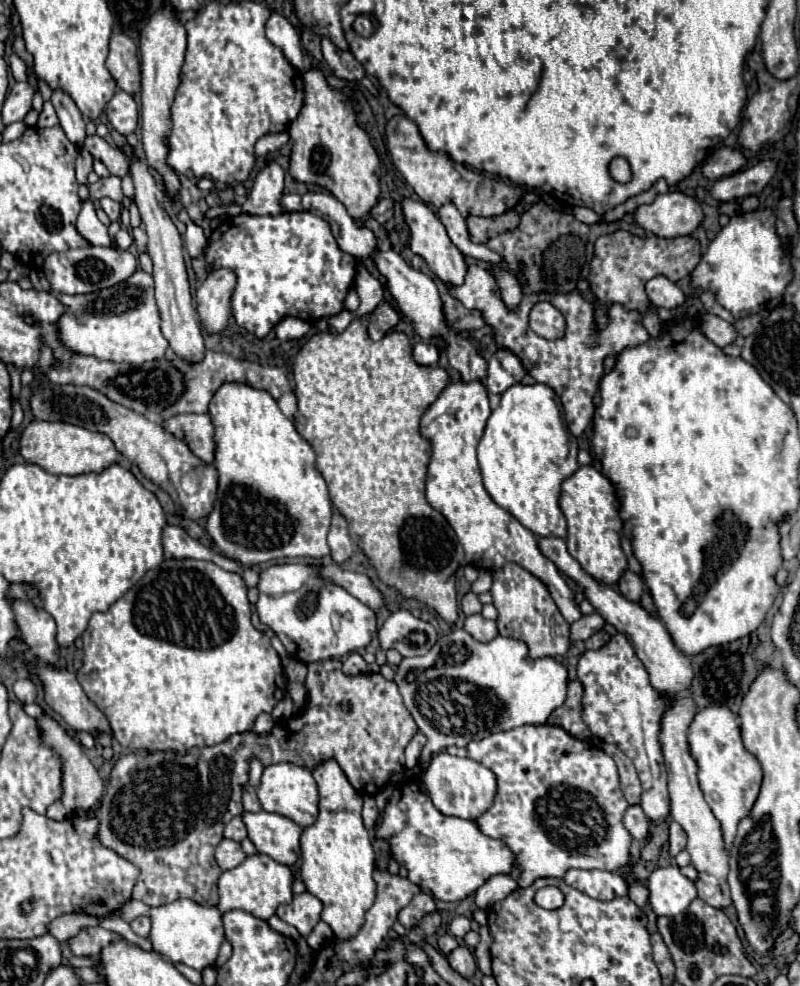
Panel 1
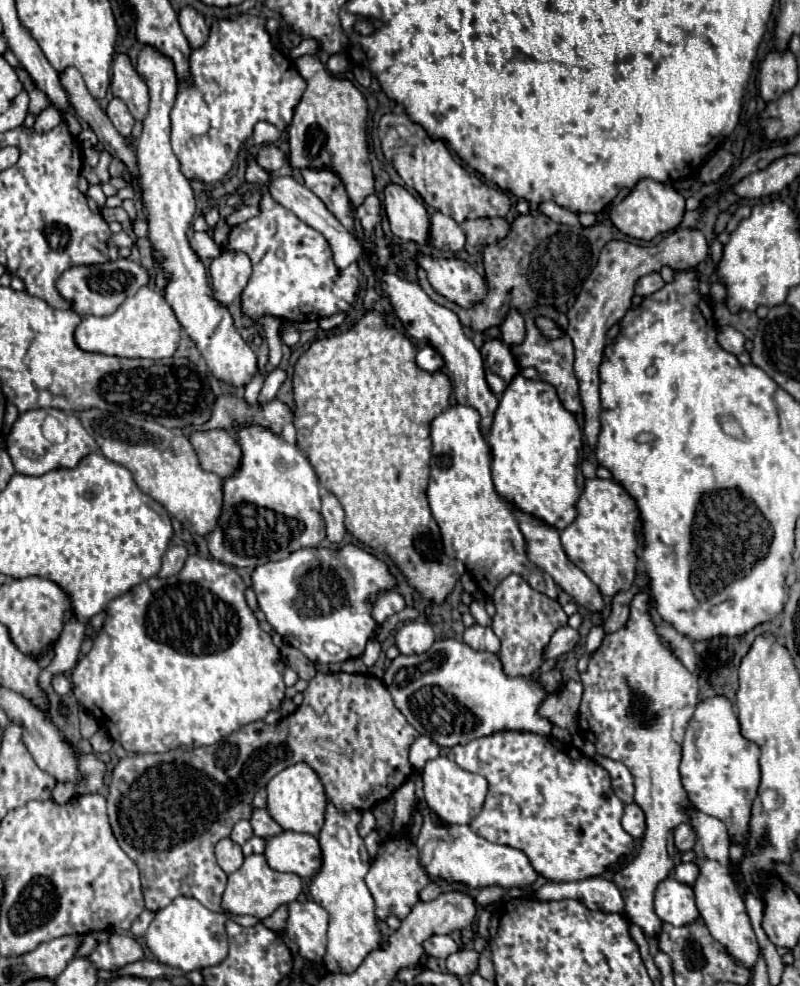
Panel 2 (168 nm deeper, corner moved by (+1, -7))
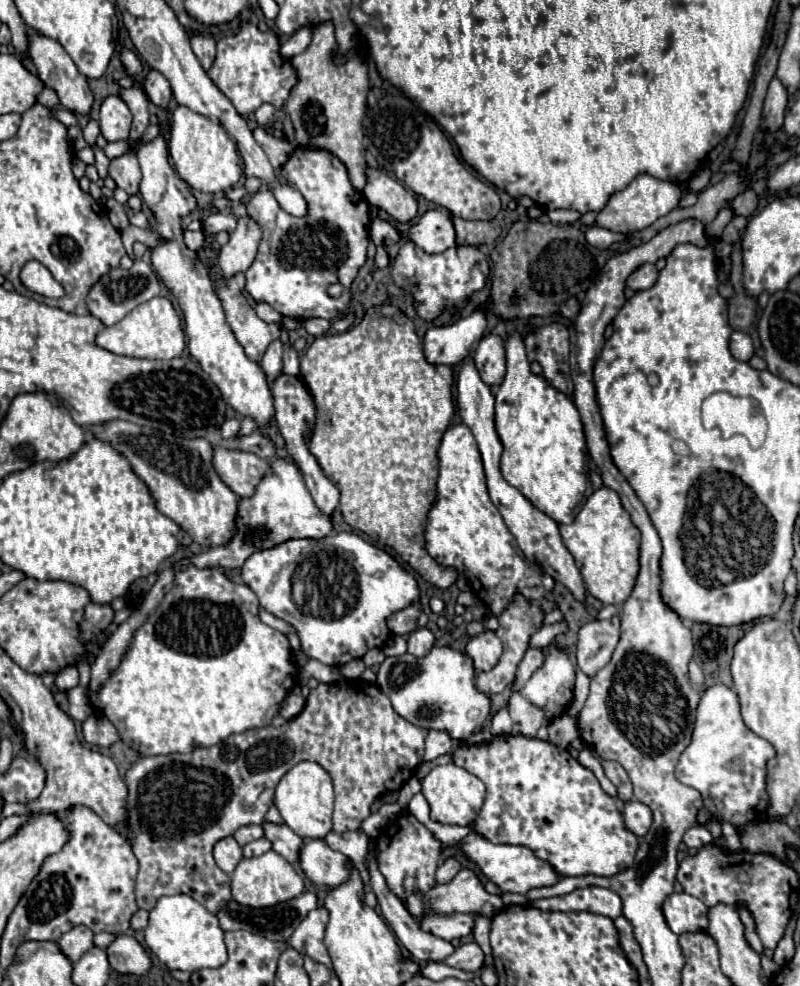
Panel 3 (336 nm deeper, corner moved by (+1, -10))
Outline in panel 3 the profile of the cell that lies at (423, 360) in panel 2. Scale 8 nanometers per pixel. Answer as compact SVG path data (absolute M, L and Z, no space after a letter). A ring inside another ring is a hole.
M481 306L469 316L463 316L449 326L431 328L427 330L423 340L425 358L431 364L447 364L447 366L461 364L471 354L475 340L477 342L481 340L485 328L487 318Z

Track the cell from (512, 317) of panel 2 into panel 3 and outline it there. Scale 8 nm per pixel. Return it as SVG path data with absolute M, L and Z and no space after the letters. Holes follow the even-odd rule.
M513 334L507 340L505 350L507 350L507 374L495 396L495 426L497 432L501 432L499 438L503 442L501 456L503 478L549 518L553 518L559 524L571 524L587 498L587 490L591 490L591 482L585 470L585 434L579 412L569 396L553 388L543 376L531 372L529 360L525 356L525 346L519 334Z

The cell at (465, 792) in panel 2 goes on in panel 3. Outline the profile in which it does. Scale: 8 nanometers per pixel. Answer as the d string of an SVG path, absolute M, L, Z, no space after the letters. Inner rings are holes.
M445 764L435 766L425 778L423 778L423 796L431 806L431 820L439 824L455 824L455 826L469 826L477 818L483 800L485 800L485 784L469 774L465 768L457 764Z

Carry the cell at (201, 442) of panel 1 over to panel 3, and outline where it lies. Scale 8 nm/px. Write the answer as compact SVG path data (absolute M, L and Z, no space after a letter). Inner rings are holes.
M215 448L213 466L219 478L239 496L253 496L257 484L269 470L269 462L251 454L251 452L235 452L225 448Z

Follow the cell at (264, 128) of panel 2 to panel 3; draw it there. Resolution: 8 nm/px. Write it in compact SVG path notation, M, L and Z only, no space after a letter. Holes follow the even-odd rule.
M261 104L261 108L255 110L255 120L259 126L271 126L273 122L273 112L275 108L271 104Z

